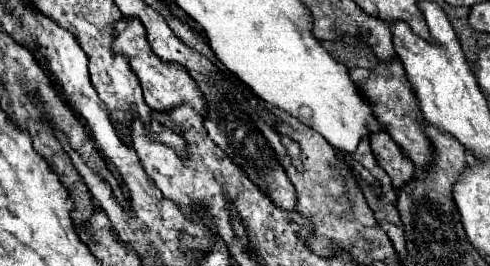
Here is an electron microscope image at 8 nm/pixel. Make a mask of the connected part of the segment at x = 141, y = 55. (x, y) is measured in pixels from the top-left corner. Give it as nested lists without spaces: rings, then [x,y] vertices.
[[[122,16],[118,22],[114,22],[112,50],[114,50],[114,54],[122,54],[124,58],[128,58],[128,64],[130,64],[132,72],[138,76],[140,86],[144,90],[146,104],[152,110],[164,112],[164,110],[172,110],[180,104],[190,104],[198,114],[202,114],[202,116],[206,114],[206,102],[204,102],[202,94],[198,92],[196,82],[190,80],[190,74],[186,74],[186,70],[182,70],[182,66],[170,66],[170,64],[162,62],[160,58],[156,58],[156,54],[152,52],[148,40],[146,40],[144,26],[142,26],[142,22],[138,22],[138,18]]]

